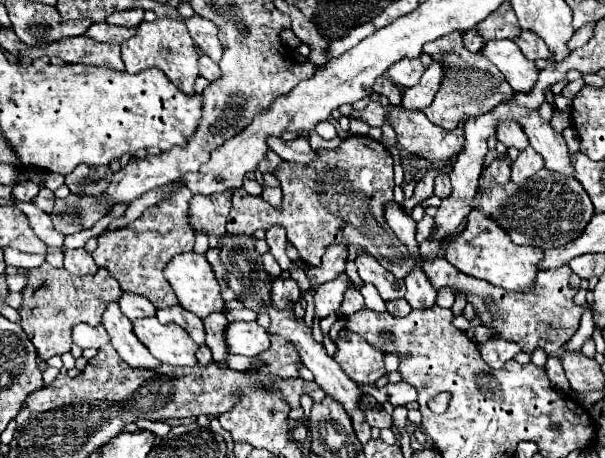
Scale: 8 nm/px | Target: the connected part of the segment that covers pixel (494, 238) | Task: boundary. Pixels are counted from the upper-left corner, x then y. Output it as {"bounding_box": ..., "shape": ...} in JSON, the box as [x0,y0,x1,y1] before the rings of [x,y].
{"bounding_box":[445,209,543,291],"shape":[[[473,209],[467,217],[467,229],[447,245],[445,259],[465,275],[485,279],[491,285],[509,291],[531,291],[539,273],[539,263],[543,261],[543,249],[515,245],[491,215],[483,215],[479,209]]]}

